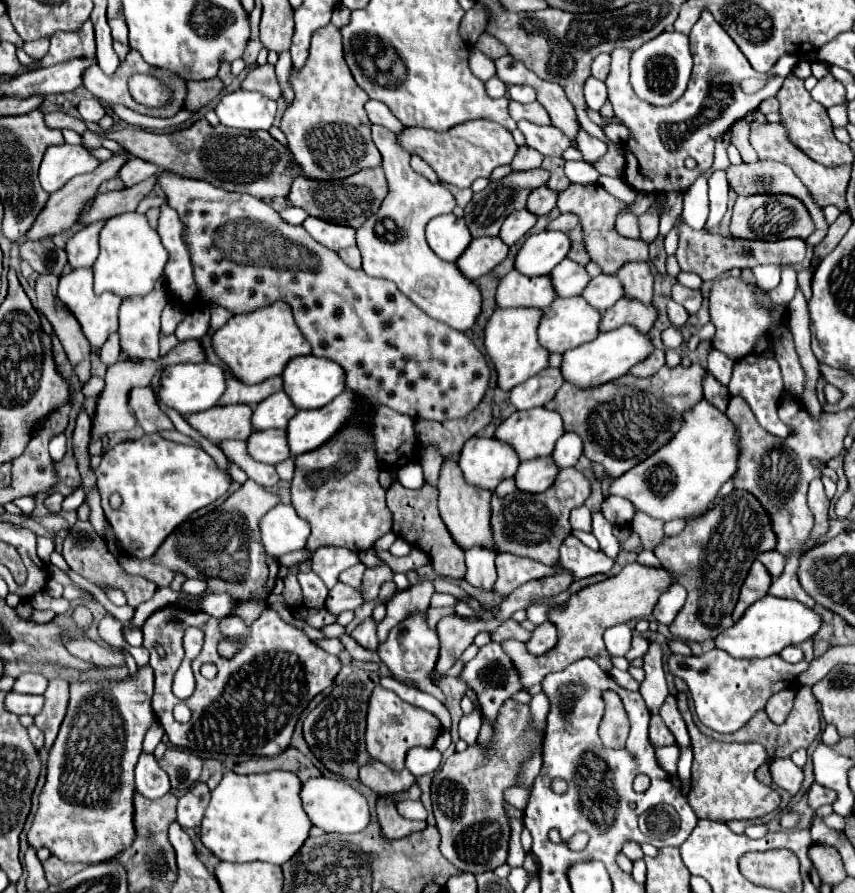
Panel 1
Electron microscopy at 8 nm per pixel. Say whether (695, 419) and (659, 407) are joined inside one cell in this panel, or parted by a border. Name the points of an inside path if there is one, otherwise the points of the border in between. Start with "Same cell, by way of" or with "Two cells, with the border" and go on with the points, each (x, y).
Two cells, with the border (644, 460), (672, 441), (677, 431), (680, 431), (680, 428), (684, 425), (684, 414), (696, 406), (700, 402), (701, 397), (703, 397)

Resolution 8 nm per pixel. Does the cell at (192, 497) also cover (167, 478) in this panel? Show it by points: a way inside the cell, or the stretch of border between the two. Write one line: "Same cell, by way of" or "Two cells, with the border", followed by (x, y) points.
Same cell, by way of (176, 494)

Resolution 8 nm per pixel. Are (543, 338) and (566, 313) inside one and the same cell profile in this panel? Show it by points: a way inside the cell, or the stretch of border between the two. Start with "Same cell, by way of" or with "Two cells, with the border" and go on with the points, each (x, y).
Same cell, by way of (548, 336)

